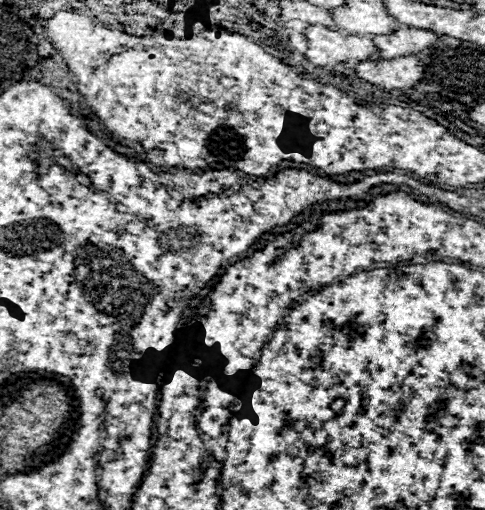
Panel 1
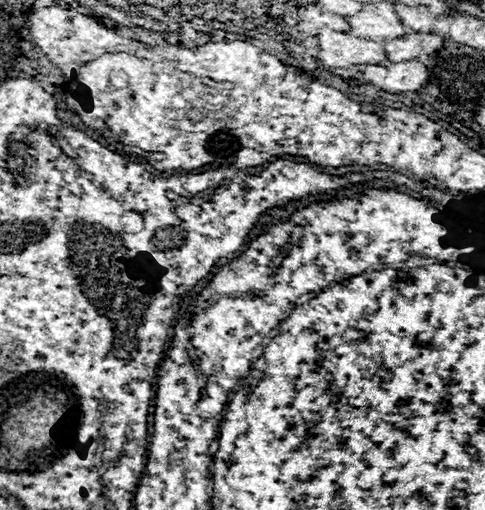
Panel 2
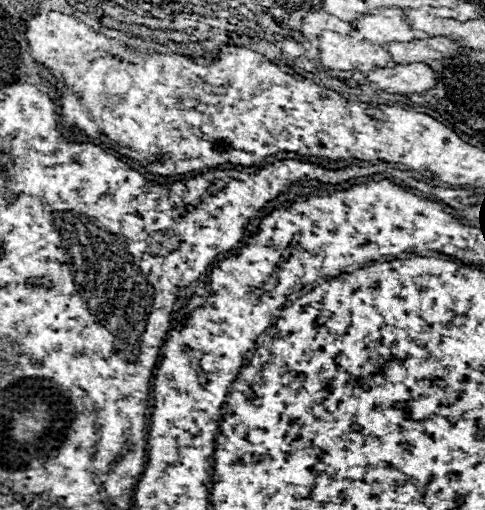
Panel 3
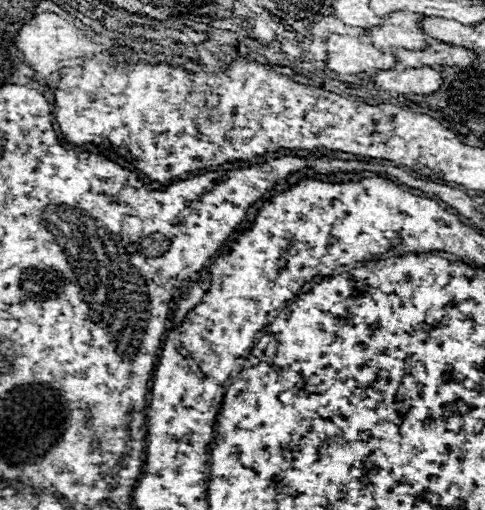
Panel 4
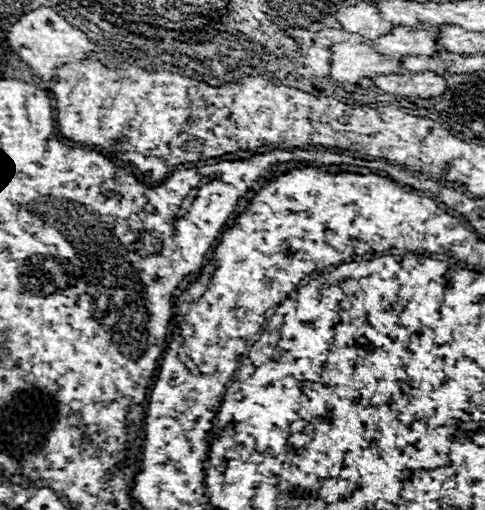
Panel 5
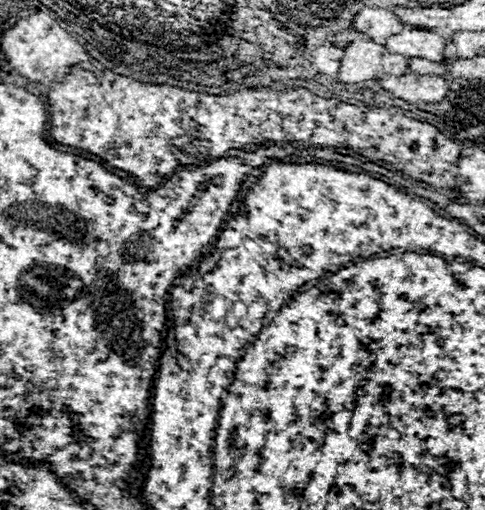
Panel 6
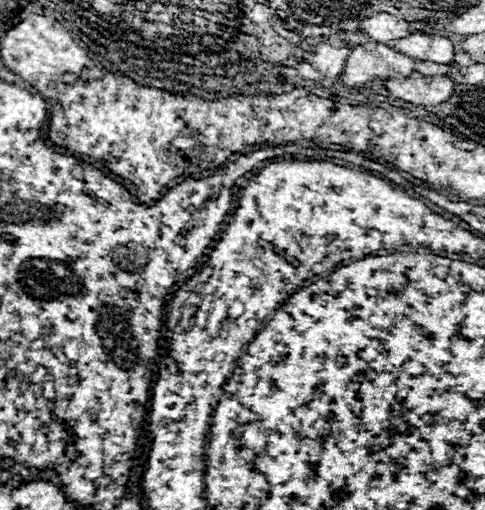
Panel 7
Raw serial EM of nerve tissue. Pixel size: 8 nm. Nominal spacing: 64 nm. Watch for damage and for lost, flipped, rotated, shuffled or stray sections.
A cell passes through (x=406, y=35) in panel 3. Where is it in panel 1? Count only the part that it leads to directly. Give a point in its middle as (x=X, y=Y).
(x=364, y=15)

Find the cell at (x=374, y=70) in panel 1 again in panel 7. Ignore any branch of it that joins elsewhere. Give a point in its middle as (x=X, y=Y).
(x=432, y=91)

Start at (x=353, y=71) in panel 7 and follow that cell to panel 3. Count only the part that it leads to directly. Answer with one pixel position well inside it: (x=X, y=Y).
(x=339, y=53)

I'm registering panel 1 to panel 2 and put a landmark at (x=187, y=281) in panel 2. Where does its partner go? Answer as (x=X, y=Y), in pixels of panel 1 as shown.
(x=188, y=283)

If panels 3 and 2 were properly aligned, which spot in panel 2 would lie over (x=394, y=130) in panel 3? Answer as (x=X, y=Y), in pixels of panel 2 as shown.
(x=394, y=132)

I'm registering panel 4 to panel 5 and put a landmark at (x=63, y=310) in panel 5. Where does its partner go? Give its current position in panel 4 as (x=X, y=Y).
(x=61, y=318)

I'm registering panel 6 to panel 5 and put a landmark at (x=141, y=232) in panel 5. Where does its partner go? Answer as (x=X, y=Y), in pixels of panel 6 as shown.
(x=140, y=233)

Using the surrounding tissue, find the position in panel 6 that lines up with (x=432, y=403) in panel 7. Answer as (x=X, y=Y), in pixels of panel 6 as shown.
(x=425, y=398)

